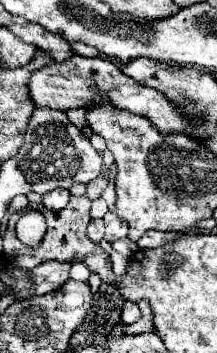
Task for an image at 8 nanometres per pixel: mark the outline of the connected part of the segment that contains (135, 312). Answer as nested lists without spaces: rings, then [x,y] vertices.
[[[125,303],[125,307],[123,307],[123,315],[121,315],[123,323],[127,323],[127,325],[129,325],[129,323],[135,323],[139,317],[141,317],[139,307],[133,305],[133,303]]]

